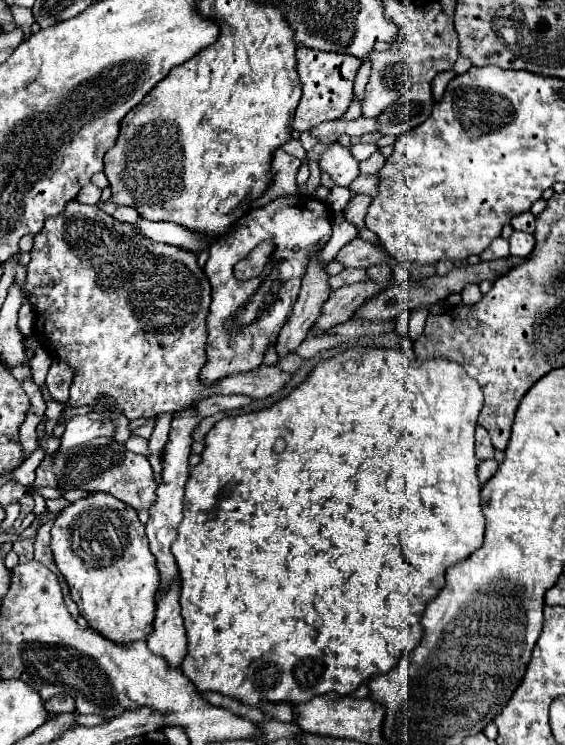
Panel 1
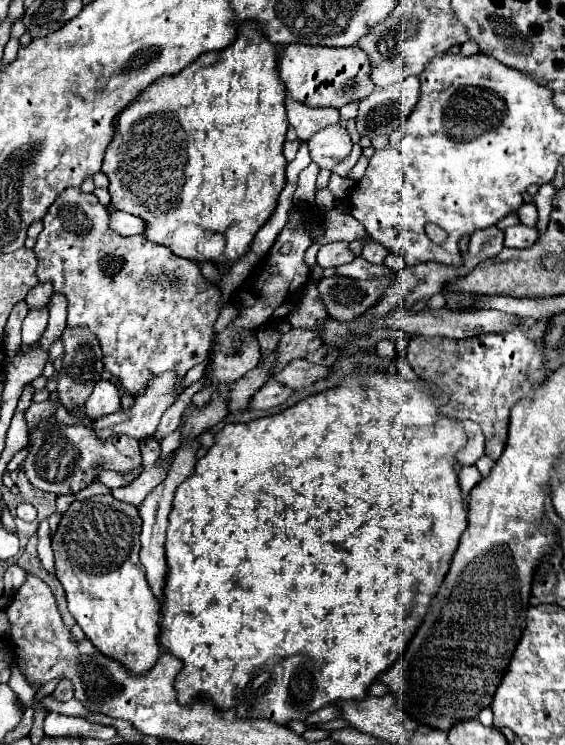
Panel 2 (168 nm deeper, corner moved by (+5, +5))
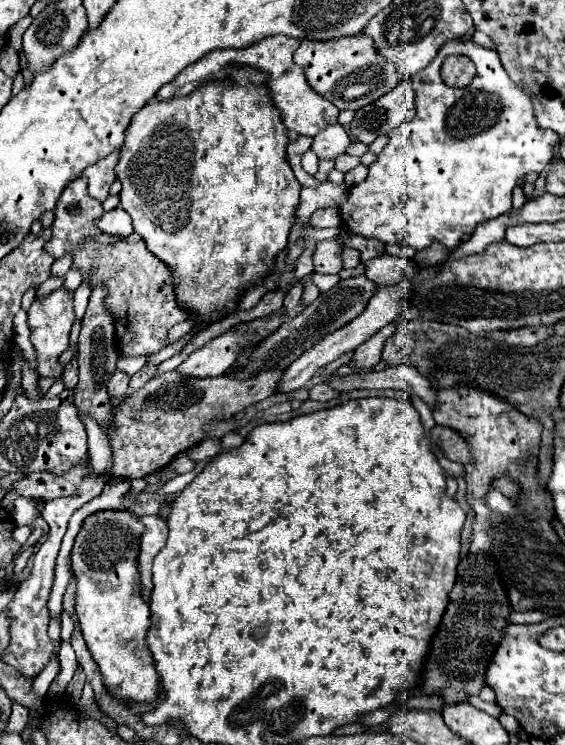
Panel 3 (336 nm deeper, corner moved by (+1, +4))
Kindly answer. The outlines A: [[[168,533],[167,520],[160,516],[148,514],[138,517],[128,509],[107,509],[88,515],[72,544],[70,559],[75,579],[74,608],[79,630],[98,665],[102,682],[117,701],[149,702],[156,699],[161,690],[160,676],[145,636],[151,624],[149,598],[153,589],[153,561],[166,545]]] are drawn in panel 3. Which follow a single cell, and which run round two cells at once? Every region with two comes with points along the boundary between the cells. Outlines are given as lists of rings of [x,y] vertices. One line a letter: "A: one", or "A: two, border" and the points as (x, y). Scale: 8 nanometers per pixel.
A: two, border (140, 517), (144, 530), (140, 535), (136, 563), (139, 568), (140, 593), (148, 600)

